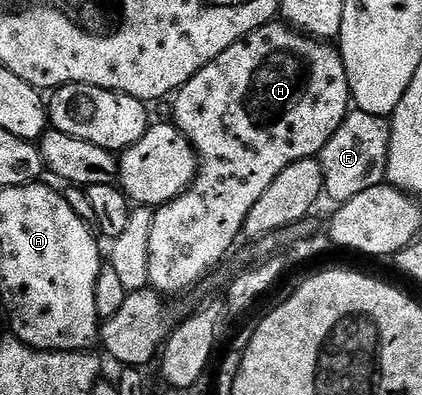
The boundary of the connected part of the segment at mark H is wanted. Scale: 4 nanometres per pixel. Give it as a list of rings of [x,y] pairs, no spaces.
[[[283,22],[264,24],[246,38],[234,42],[234,46],[230,46],[230,50],[218,54],[218,58],[214,58],[214,62],[210,62],[194,78],[190,78],[190,82],[181,86],[180,91],[175,93],[174,99],[171,101],[171,103],[173,102],[173,117],[171,116],[171,119],[192,143],[192,148],[196,151],[198,167],[194,182],[182,195],[153,211],[152,225],[150,226],[149,285],[165,297],[171,298],[175,292],[188,292],[195,284],[202,283],[207,278],[208,271],[211,268],[218,267],[223,262],[224,255],[235,246],[236,239],[238,241],[241,239],[246,214],[250,214],[254,202],[258,202],[258,198],[262,198],[262,194],[266,194],[267,188],[274,183],[274,178],[278,178],[278,174],[282,174],[282,170],[286,170],[286,166],[290,166],[294,162],[319,157],[323,147],[330,142],[330,138],[333,138],[335,131],[343,125],[348,116],[351,98],[350,86],[346,78],[346,66],[342,62],[339,51],[331,43],[305,36],[303,32],[298,32],[295,28],[290,28]]]

